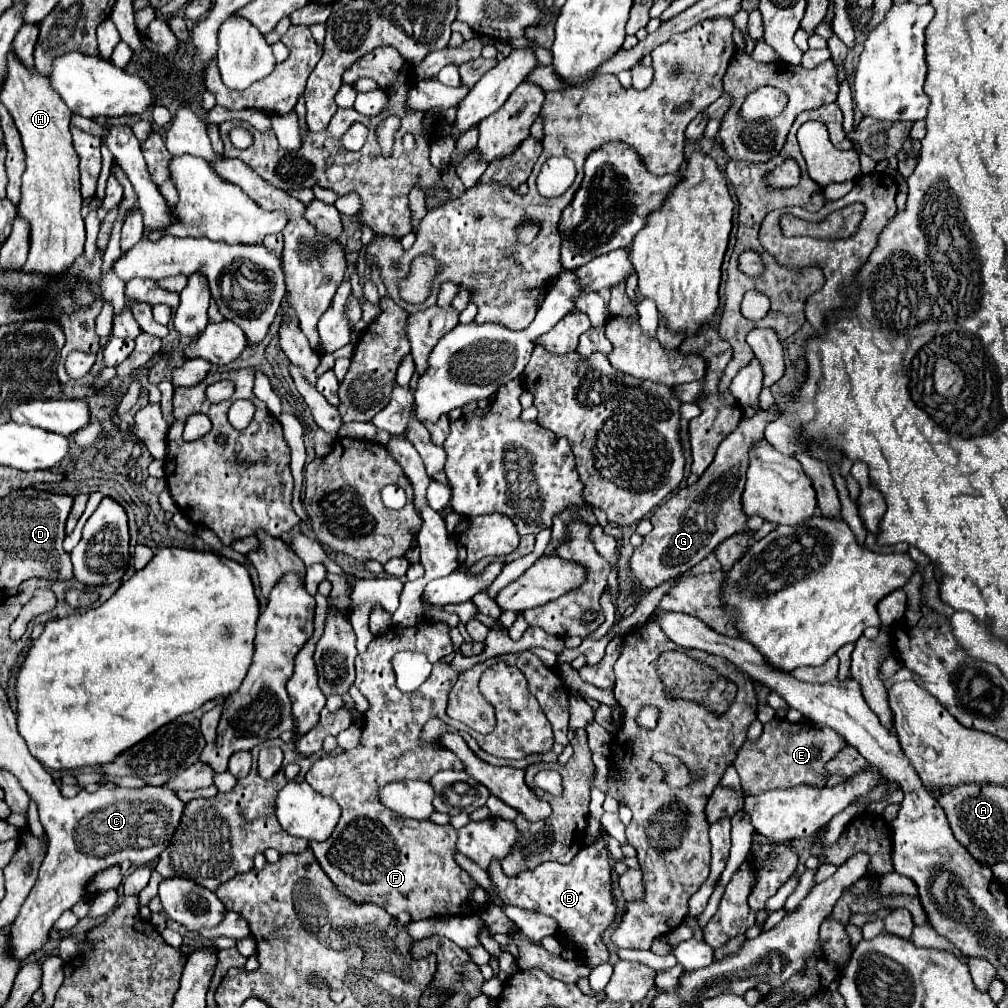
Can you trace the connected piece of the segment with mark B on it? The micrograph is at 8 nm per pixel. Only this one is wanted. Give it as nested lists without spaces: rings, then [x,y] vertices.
[[[605,840],[581,848],[569,864],[543,862],[535,870],[521,872],[515,878],[505,876],[501,866],[493,866],[489,876],[499,890],[499,898],[493,898],[493,904],[513,904],[523,910],[555,918],[557,936],[563,940],[561,944],[581,958],[591,970],[609,960],[609,950],[601,934],[617,916],[617,900],[613,896],[611,858]]]

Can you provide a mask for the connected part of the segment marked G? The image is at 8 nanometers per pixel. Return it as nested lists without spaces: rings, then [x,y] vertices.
[[[763,410],[749,420],[741,420],[737,430],[719,444],[715,458],[705,474],[695,484],[681,488],[665,504],[655,508],[653,516],[649,518],[653,530],[645,536],[645,542],[635,548],[635,554],[629,562],[635,574],[631,594],[643,594],[663,584],[665,580],[685,574],[697,562],[707,558],[721,540],[745,530],[747,518],[741,514],[741,490],[745,486],[745,470],[749,466],[747,452],[753,438],[763,436],[765,422],[769,422],[773,414],[773,410]]]

